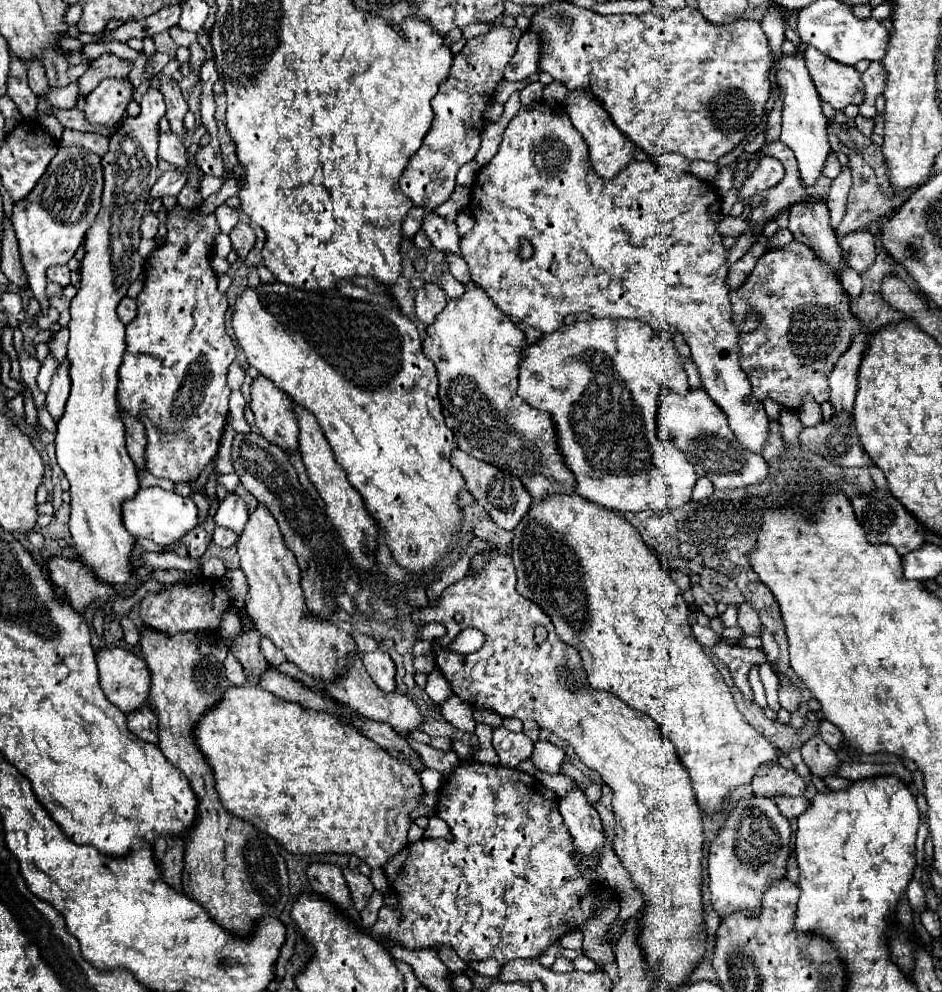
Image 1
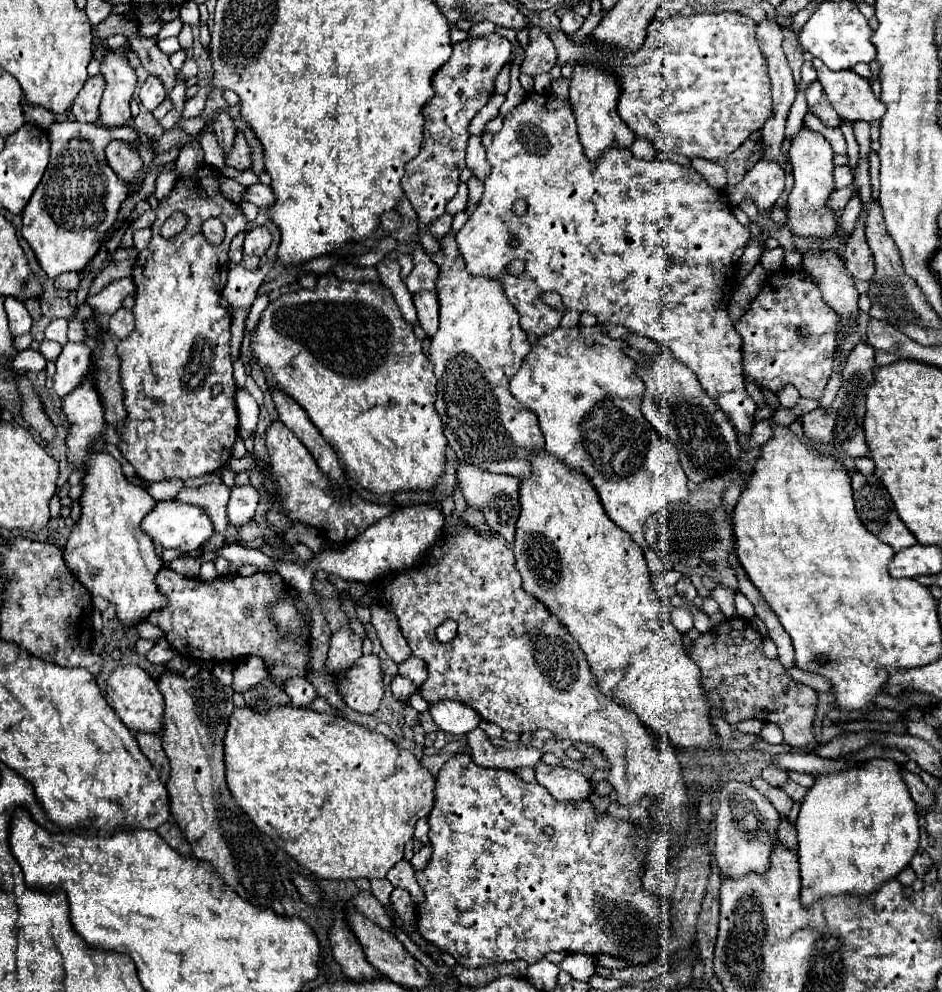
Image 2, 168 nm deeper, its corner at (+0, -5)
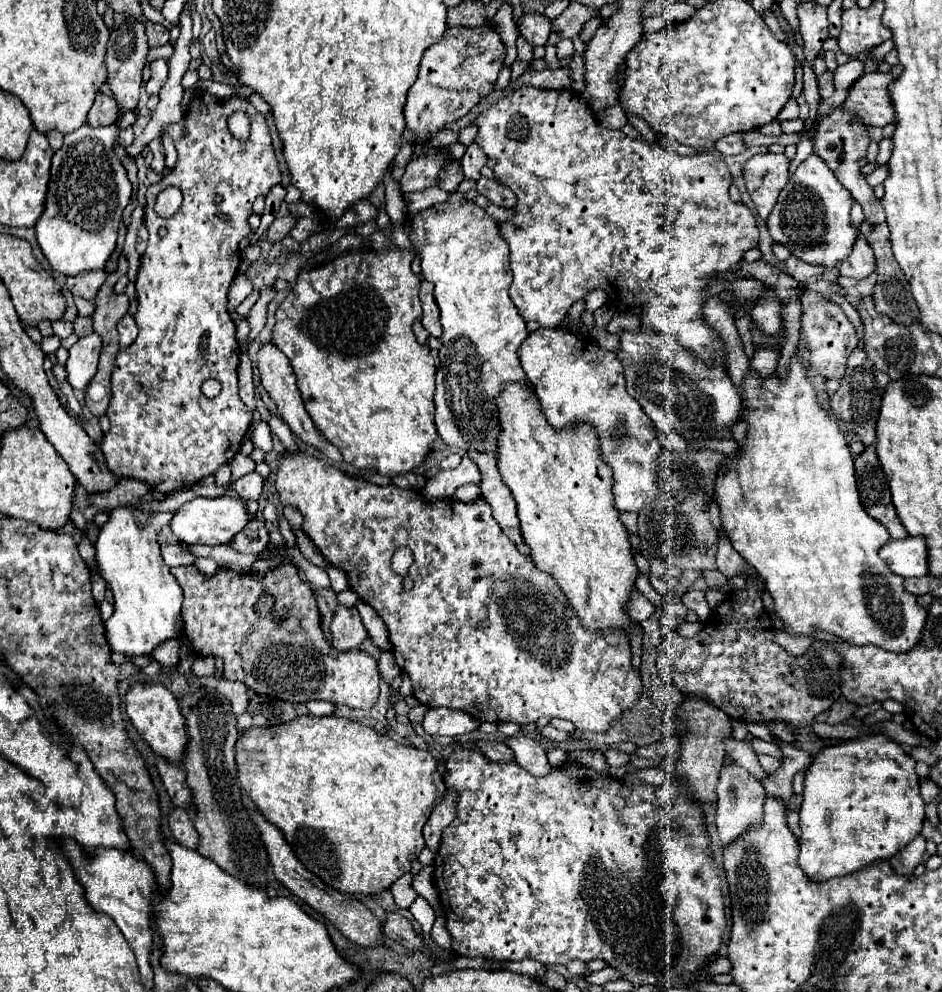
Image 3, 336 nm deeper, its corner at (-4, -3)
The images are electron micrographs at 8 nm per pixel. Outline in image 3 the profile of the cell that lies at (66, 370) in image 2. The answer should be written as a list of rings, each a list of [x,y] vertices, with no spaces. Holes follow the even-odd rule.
[[[96,332],[78,338],[78,342],[68,350],[70,358],[66,364],[66,372],[68,372],[68,382],[74,390],[84,390],[88,382],[94,378],[100,350],[102,350],[102,338]]]

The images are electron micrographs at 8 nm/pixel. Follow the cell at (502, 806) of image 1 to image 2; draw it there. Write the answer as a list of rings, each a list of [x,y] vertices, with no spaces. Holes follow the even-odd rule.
[[[458,754],[452,756],[438,772],[436,776],[436,788],[434,788],[434,808],[428,816],[430,822],[430,844],[432,844],[432,858],[424,870],[416,872],[416,882],[424,890],[426,900],[416,906],[416,922],[420,928],[420,934],[430,940],[440,950],[452,954],[458,964],[466,968],[480,968],[480,966],[492,966],[500,962],[512,962],[512,960],[526,960],[528,964],[534,964],[542,960],[542,956],[550,950],[554,952],[578,952],[588,956],[598,954],[612,954],[630,960],[632,964],[646,964],[660,956],[662,938],[668,928],[666,922],[666,908],[664,902],[658,896],[650,896],[642,890],[638,872],[640,864],[646,862],[646,872],[654,870],[656,877],[666,872],[666,866],[670,864],[668,850],[670,849],[669,831],[666,834],[662,830],[655,841],[644,838],[647,830],[639,825],[616,822],[606,814],[598,814],[590,802],[584,802],[584,808],[572,808],[570,804],[560,804],[544,786],[540,784],[528,784],[524,782],[516,772],[512,770],[498,770],[498,768],[484,768],[472,762],[470,756]],[[552,826],[556,828],[556,838],[546,838],[544,828]]]

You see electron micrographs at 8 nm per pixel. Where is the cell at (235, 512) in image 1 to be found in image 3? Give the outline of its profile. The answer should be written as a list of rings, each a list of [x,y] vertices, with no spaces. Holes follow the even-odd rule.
[[[250,472],[234,482],[234,490],[242,500],[258,500],[262,494],[264,478],[258,472]]]

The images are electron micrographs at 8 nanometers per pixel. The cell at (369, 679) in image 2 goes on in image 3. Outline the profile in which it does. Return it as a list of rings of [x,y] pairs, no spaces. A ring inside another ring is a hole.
[[[280,564],[276,568],[270,568],[262,578],[258,578],[256,574],[240,574],[230,568],[218,568],[214,576],[202,574],[196,566],[176,566],[170,572],[184,590],[184,634],[192,642],[198,656],[222,656],[228,680],[244,682],[248,690],[252,690],[254,694],[272,696],[292,704],[324,700],[362,710],[368,710],[376,704],[380,694],[378,664],[372,656],[368,656],[362,650],[338,652],[334,646],[326,642],[320,630],[320,612],[312,588],[308,582],[300,578],[298,568],[294,564]],[[262,594],[270,594],[274,598],[274,608],[266,618],[260,618],[256,614],[256,604]]]

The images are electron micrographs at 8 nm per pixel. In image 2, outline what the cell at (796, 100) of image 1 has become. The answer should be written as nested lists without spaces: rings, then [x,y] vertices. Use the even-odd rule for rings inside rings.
[[[802,126],[802,130],[794,136],[792,146],[788,150],[790,162],[794,166],[794,188],[788,196],[788,210],[790,210],[790,218],[788,218],[788,228],[798,234],[798,236],[816,236],[816,238],[826,238],[834,232],[834,212],[826,208],[826,200],[830,196],[830,192],[834,190],[834,178],[832,178],[832,170],[834,170],[834,152],[832,146],[828,144],[828,140],[810,130],[808,126]]]

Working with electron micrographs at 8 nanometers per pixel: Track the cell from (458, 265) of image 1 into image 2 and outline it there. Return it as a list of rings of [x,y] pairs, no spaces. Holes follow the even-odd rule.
[[[492,32],[484,38],[466,38],[460,44],[454,44],[448,64],[444,64],[444,68],[440,68],[440,72],[436,72],[436,76],[432,78],[436,98],[430,100],[430,104],[426,104],[424,108],[424,144],[420,156],[408,162],[402,180],[404,194],[420,220],[420,242],[426,254],[440,252],[440,242],[434,236],[428,236],[424,228],[428,222],[444,214],[446,204],[458,192],[460,172],[466,168],[466,146],[470,138],[468,124],[494,94],[494,80],[504,68],[504,64],[510,60],[510,56],[512,44],[498,32]]]

